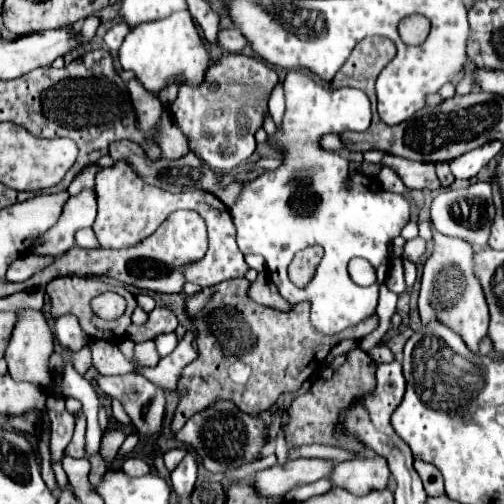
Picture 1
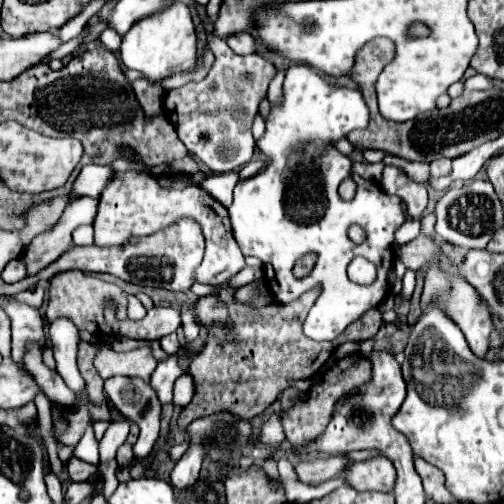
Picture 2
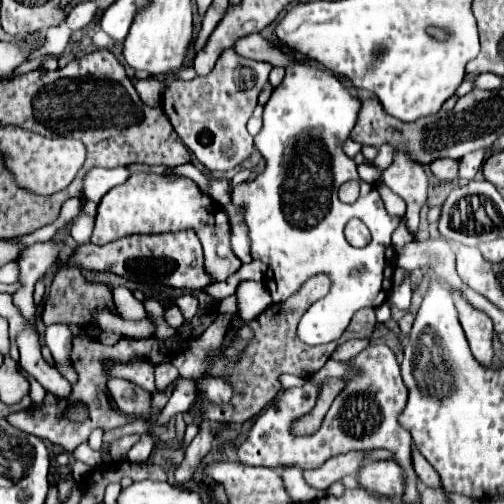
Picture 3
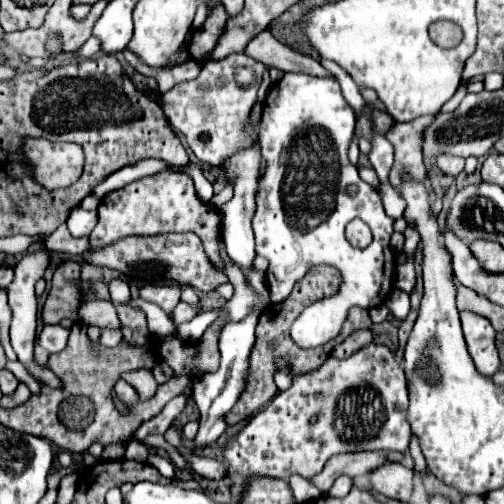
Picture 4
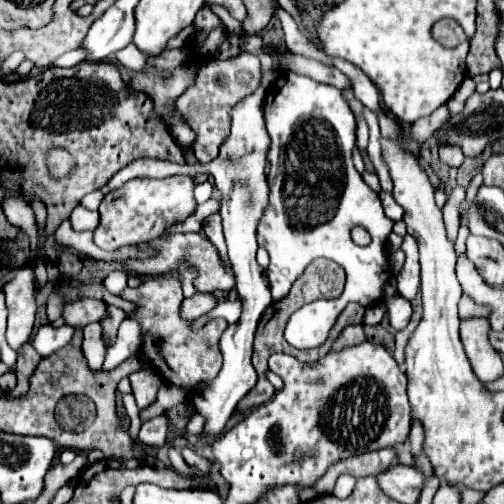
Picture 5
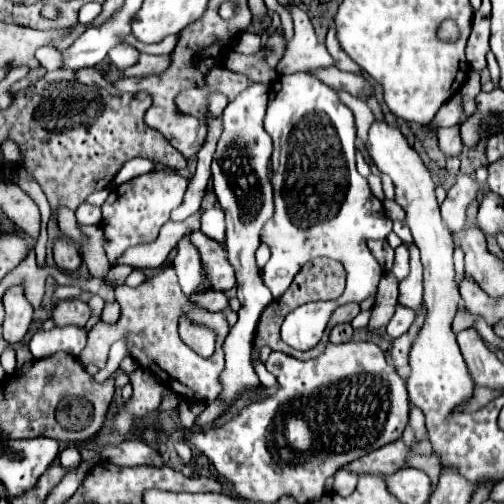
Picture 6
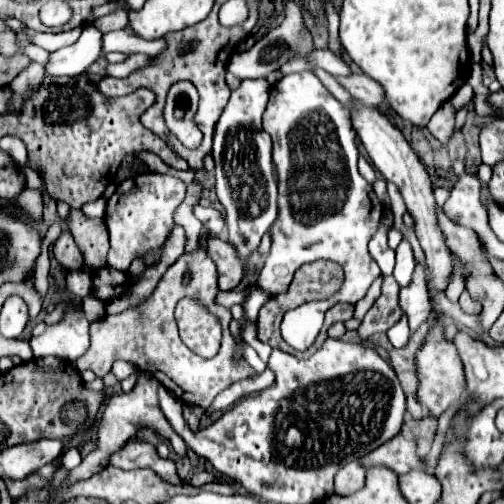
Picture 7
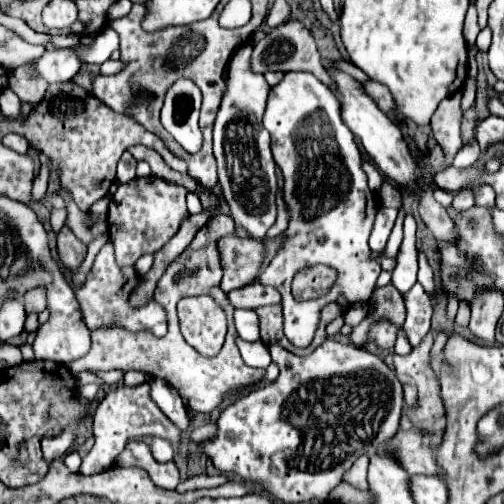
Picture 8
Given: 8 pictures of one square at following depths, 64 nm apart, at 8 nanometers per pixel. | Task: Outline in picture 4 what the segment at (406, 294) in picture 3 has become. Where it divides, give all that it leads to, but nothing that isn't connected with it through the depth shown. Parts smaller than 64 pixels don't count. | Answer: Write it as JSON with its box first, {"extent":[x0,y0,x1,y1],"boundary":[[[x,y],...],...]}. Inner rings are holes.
{"extent":[386,290,410,322],"boundary":[[[392,290],[388,300],[386,300],[386,306],[388,306],[390,314],[394,316],[394,320],[402,322],[408,316],[408,312],[410,312],[410,298],[402,290]]]}

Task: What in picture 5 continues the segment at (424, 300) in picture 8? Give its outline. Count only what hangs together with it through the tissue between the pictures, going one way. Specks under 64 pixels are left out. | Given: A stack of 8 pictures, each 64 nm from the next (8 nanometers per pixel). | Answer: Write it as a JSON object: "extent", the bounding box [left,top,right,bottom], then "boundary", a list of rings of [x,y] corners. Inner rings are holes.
{"extent":[396,234,420,302],"boundary":[[[410,234],[404,238],[402,250],[406,254],[406,264],[402,272],[396,276],[396,284],[398,284],[398,294],[412,302],[420,292],[420,264],[418,264],[418,246]]]}

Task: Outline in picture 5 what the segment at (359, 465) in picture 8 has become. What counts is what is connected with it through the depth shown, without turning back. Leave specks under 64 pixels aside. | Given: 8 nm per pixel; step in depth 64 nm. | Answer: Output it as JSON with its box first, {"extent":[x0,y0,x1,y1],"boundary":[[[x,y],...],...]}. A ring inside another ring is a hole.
{"extent":[332,474,356,498],"boundary":[[[342,474],[342,476],[338,476],[338,480],[336,480],[336,488],[334,488],[332,494],[338,496],[338,498],[348,498],[348,496],[352,494],[354,484],[356,484],[356,478],[354,478],[354,476]]]}

